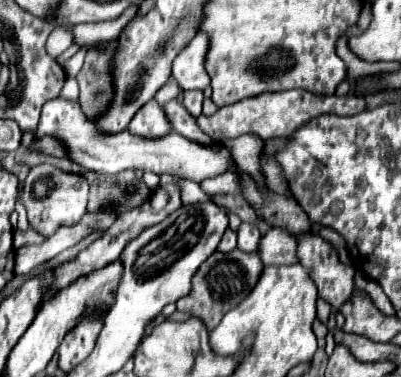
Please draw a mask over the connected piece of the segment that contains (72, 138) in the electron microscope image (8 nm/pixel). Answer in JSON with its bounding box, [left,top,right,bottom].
[35,98,233,182]

